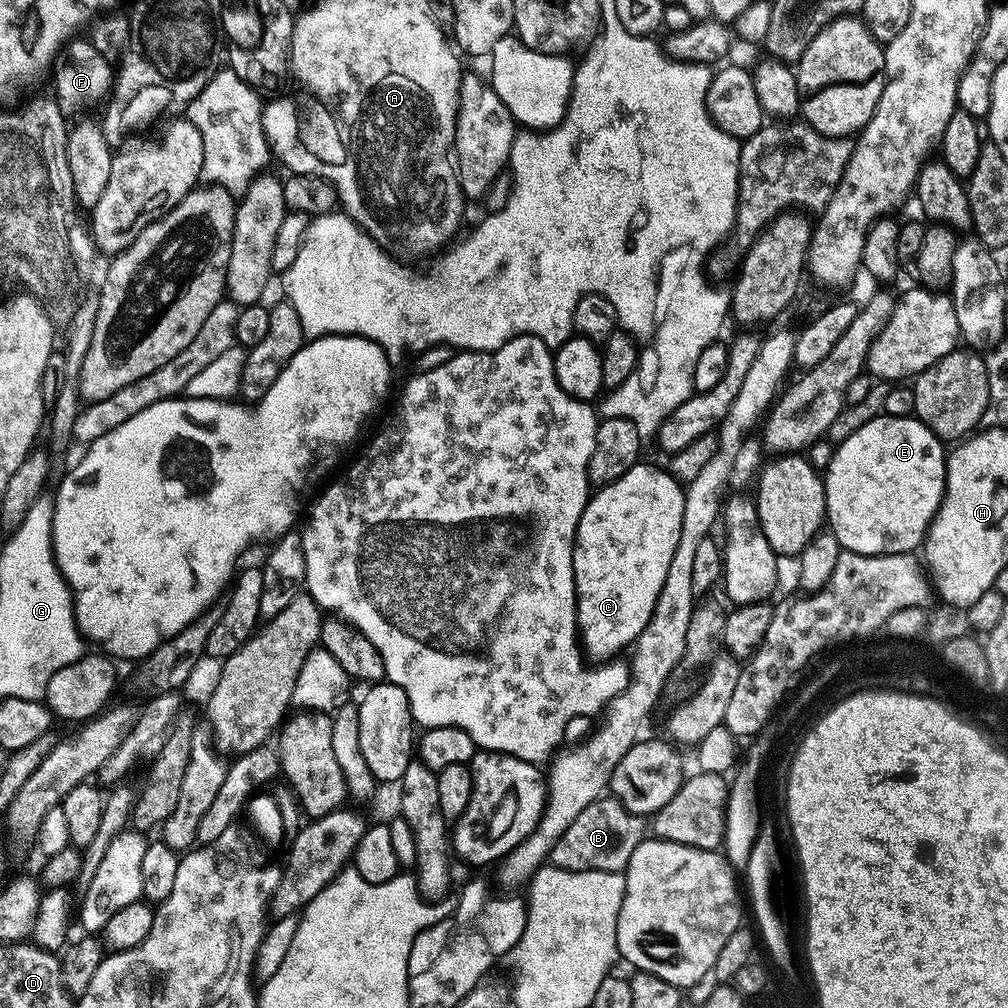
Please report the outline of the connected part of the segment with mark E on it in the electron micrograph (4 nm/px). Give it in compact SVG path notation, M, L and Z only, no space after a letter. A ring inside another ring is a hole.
M881 414L866 422L866 426L858 426L850 438L846 438L841 444L835 445L836 453L830 462L828 471L823 473L824 478L824 497L826 498L827 527L838 538L841 549L845 552L857 552L858 554L898 554L899 552L915 553L924 543L924 536L928 533L928 526L936 516L938 506L944 497L944 483L946 482L946 448L940 439L926 427L921 420L911 416L889 416Z

